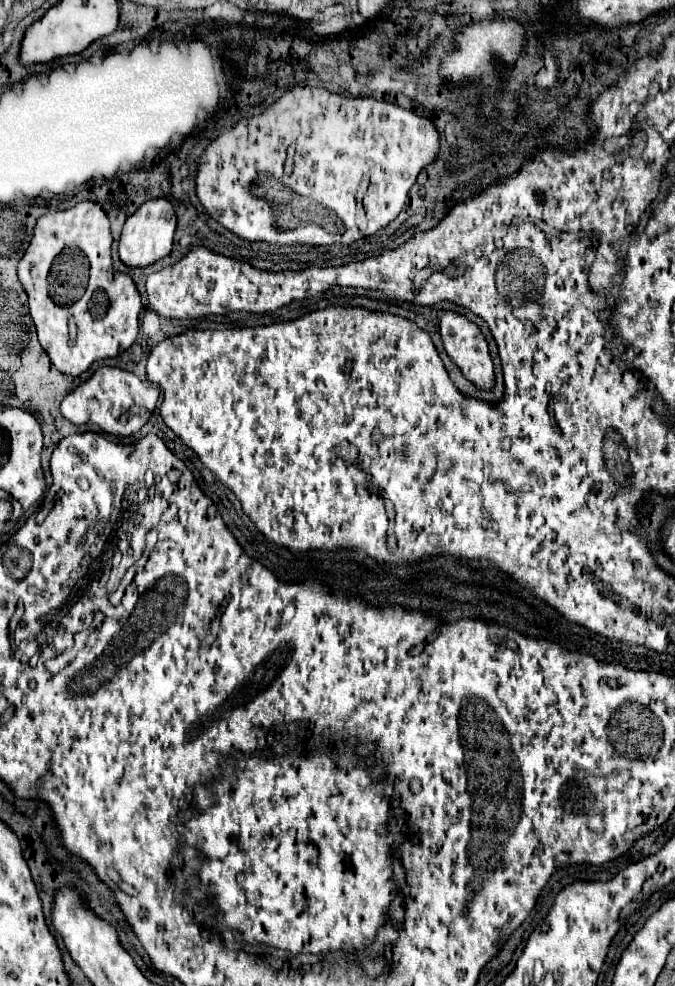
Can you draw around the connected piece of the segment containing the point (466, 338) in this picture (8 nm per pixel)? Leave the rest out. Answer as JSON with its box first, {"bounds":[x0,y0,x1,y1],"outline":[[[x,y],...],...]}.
{"bounds":[440,312,496,392],"outline":[[[444,312],[440,318],[440,334],[444,340],[446,354],[460,368],[464,378],[468,378],[478,390],[490,392],[496,384],[496,378],[494,378],[494,366],[492,366],[492,358],[488,352],[488,344],[484,340],[480,328],[456,312]]]}

